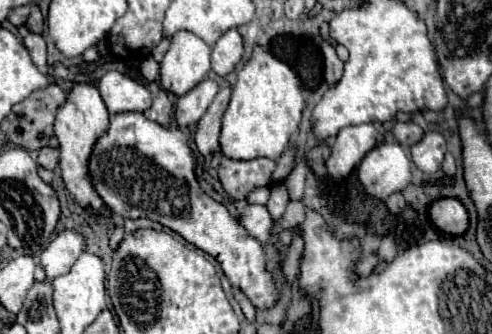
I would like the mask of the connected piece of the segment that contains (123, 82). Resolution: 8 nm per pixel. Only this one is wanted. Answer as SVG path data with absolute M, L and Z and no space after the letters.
M108 71L98 81L98 91L108 107L108 111L114 113L126 113L126 111L146 111L152 105L150 91L130 79L128 75L122 75L118 71Z

